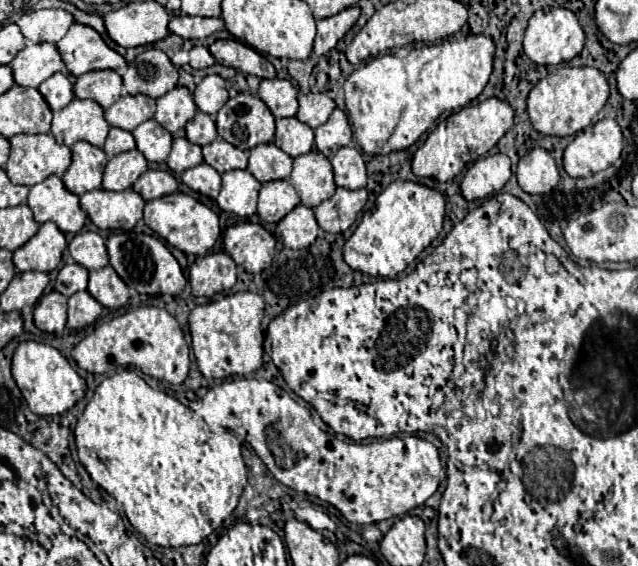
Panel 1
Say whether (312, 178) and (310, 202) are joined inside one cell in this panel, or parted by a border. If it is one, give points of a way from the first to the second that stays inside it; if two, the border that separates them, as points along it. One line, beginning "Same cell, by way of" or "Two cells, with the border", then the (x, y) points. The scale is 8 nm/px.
Same cell, by way of (314, 190)

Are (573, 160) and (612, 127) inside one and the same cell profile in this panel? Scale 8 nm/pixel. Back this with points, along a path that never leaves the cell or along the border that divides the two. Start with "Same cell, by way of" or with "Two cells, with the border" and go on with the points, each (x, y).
Same cell, by way of (596, 143)

